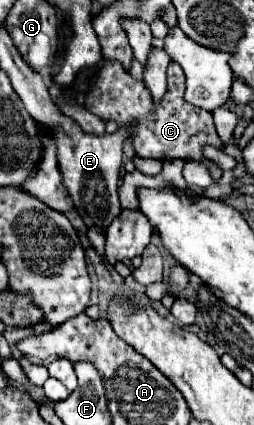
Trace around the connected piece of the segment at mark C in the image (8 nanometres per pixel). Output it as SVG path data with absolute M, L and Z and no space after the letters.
M105 63L97 79L97 91L85 97L85 107L97 117L101 117L103 121L115 119L119 125L127 125L133 119L137 119L139 123L133 131L133 147L139 157L153 157L161 161L179 159L179 157L203 161L211 169L213 179L217 181L223 171L201 155L201 147L207 143L221 147L221 141L215 133L213 115L187 103L183 99L183 93L185 93L185 75L179 63L171 63L167 67L167 93L161 105L153 105L151 95L144 83L137 83L127 71L121 71L119 63Z

